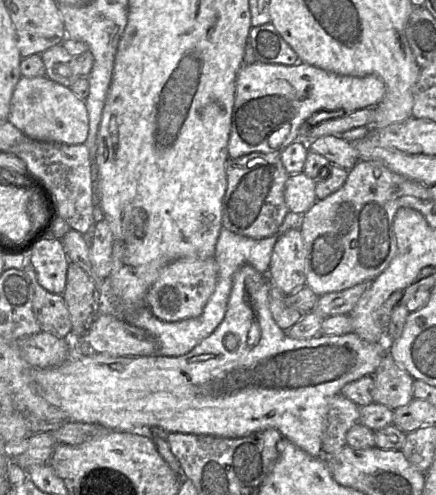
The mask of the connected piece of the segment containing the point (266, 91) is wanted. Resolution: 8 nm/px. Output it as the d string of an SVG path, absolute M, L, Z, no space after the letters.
M300 60L292 66L259 61L242 65L236 77L228 156L235 159L253 152L280 152L298 139L299 130L315 113L374 108L385 93L385 84L377 76L338 75Z

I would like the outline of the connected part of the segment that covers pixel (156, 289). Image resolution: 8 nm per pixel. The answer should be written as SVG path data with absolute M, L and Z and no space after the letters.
M185 257L167 264L146 294L146 307L159 320L175 322L201 315L215 290L218 267L214 258Z

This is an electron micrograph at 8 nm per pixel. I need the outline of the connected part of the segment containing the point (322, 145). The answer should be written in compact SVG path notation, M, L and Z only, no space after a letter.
M340 136L320 137L310 143L308 150L324 156L330 164L348 171L360 161L353 144Z

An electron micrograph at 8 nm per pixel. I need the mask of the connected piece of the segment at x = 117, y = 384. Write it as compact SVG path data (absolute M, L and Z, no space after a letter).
M252 265L241 266L233 275L232 288L227 304L227 310L222 322L217 328L191 351L182 356L110 356L100 353L91 353L85 356L70 357L61 365L36 369L35 380L43 390L43 396L52 405L60 408L73 422L98 424L114 431L143 431L153 427L185 434L212 435L224 438L240 438L255 432L276 429L284 438L287 438L311 456L322 456L322 434L331 400L338 395L349 382L366 375L374 375L386 353L382 343L370 343L360 338L356 333L343 335L322 335L310 339L292 338L282 330L273 319L269 308L269 276L268 273L258 272Z

